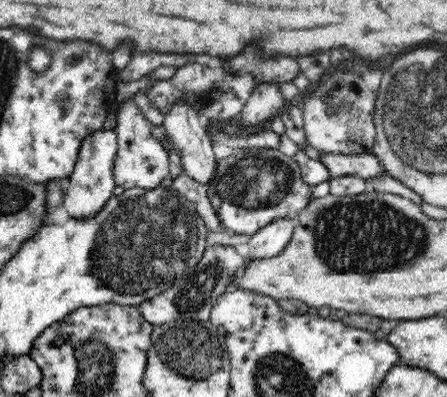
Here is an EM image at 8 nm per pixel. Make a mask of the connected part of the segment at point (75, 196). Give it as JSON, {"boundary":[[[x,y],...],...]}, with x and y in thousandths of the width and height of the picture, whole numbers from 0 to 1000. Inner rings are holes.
{"boundary":[[[221,322],[186,348],[163,431],[157,436],[154,471],[139,509],[163,549],[206,549],[253,491],[255,401],[264,383],[264,340],[253,322]]]}

